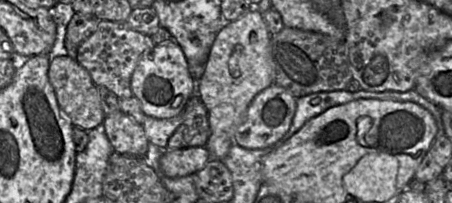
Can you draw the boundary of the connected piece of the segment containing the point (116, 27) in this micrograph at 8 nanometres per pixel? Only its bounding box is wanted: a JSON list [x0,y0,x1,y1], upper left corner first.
[76,21,154,98]

